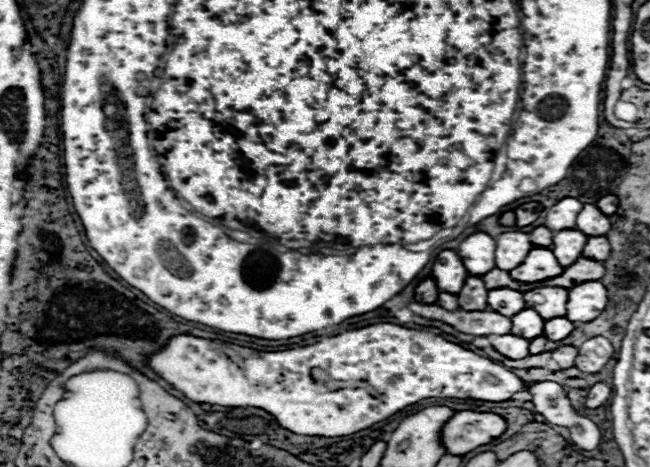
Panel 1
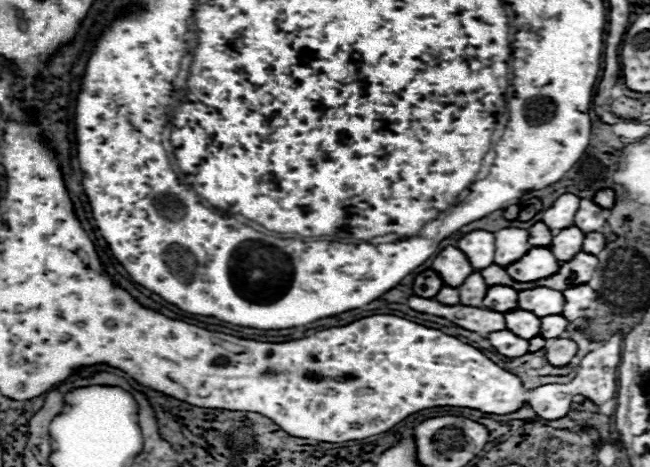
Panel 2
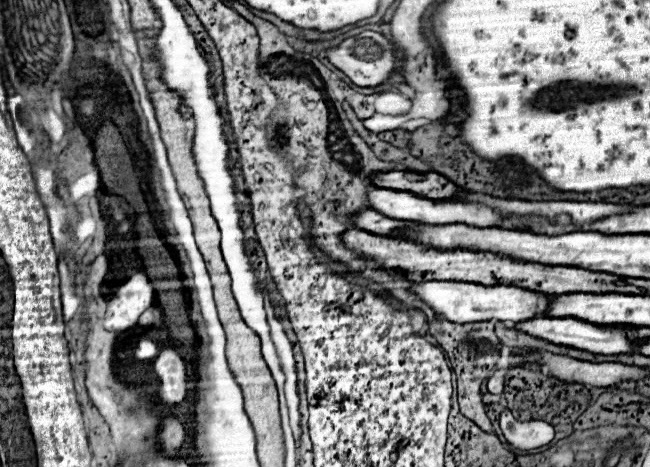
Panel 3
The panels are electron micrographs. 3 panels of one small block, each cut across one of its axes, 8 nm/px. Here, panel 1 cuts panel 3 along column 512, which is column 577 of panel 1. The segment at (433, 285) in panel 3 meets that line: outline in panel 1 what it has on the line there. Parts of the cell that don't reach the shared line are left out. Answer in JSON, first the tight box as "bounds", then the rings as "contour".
{"bounds":[568,280,608,322],"contour":[[[600,280],[578,284],[568,290],[568,320],[590,322],[600,316],[608,304],[608,290]]]}

